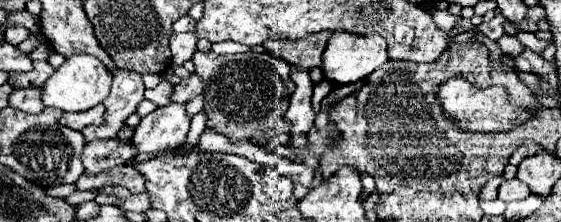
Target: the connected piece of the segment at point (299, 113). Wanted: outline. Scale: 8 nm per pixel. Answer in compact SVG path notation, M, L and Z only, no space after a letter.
M291 64L291 80L295 82L295 92L291 94L287 118L293 122L293 146L305 146L305 134L315 120L315 112L311 108L313 96L313 82L307 70L299 70Z

